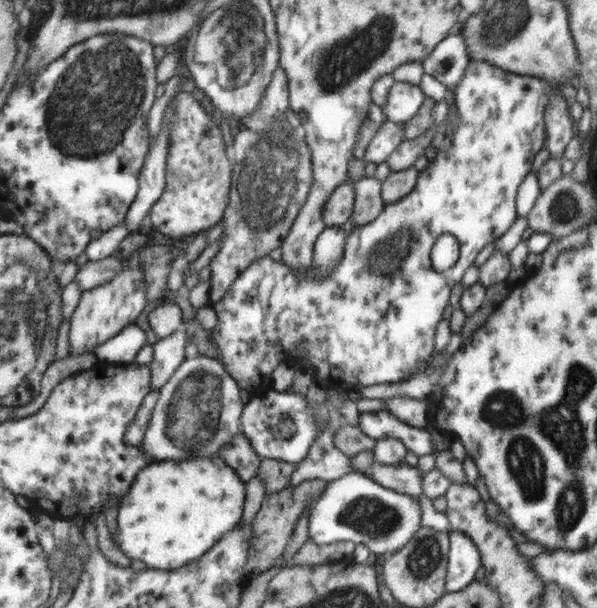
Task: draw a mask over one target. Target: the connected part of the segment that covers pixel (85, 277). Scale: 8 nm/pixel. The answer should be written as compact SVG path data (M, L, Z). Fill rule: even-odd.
M108 257L98 261L88 260L84 266L77 270L74 280L80 283L80 287L86 290L92 290L100 284L110 282L112 278L124 270L126 259L120 257Z

